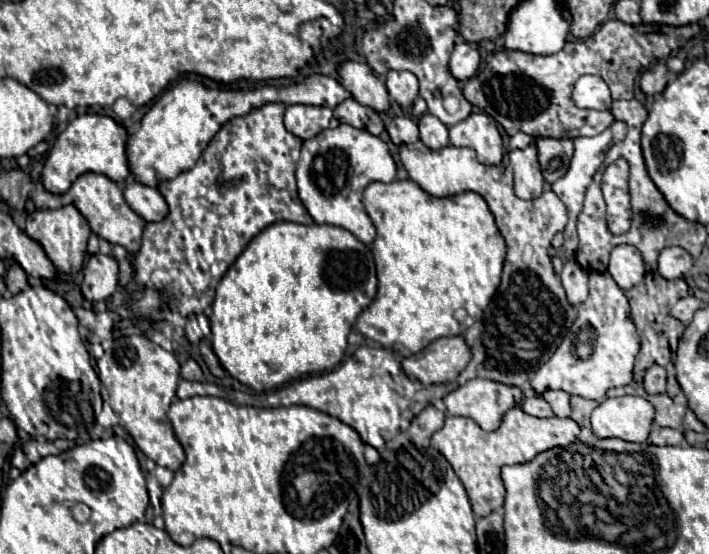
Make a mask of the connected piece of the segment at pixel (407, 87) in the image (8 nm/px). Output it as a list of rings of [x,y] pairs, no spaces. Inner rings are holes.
[[[388,71],[384,85],[390,99],[400,107],[412,107],[414,99],[418,97],[418,79],[410,71]]]

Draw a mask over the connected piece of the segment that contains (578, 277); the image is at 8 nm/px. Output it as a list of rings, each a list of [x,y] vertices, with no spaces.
[[[568,259],[562,273],[560,273],[562,287],[570,305],[578,307],[588,297],[588,271],[582,271],[574,259]]]

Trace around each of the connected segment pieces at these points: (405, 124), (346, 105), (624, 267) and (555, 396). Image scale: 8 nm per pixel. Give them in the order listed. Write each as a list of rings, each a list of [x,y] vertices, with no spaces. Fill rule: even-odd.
[[[394,117],[392,123],[388,125],[388,135],[390,139],[400,145],[400,143],[414,143],[418,141],[418,127],[416,121],[410,117]]]
[[[352,97],[344,99],[342,103],[338,103],[334,107],[334,117],[340,121],[340,123],[348,123],[352,127],[366,127],[368,123],[368,115],[366,115],[366,107],[360,105],[358,101],[354,101]]]
[[[632,245],[614,247],[614,251],[610,255],[608,273],[614,277],[618,287],[622,287],[624,291],[638,285],[646,275],[640,251]]]
[[[546,389],[542,397],[550,403],[554,415],[558,417],[568,417],[570,415],[570,395],[566,391],[556,391],[556,389]]]

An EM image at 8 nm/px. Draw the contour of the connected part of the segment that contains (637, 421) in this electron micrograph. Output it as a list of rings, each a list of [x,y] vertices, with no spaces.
[[[624,395],[602,401],[592,411],[596,437],[618,437],[632,443],[646,443],[654,419],[654,407],[642,397]]]

